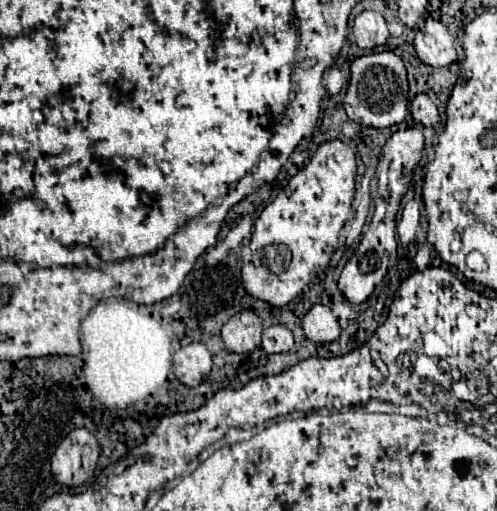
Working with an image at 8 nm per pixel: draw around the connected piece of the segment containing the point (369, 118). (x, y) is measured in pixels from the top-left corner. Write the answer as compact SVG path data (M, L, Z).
M393 51L383 53L369 53L361 55L351 63L351 79L347 87L347 95L343 99L343 107L359 125L365 127L391 127L405 119L407 115L407 69L403 59L397 57Z

